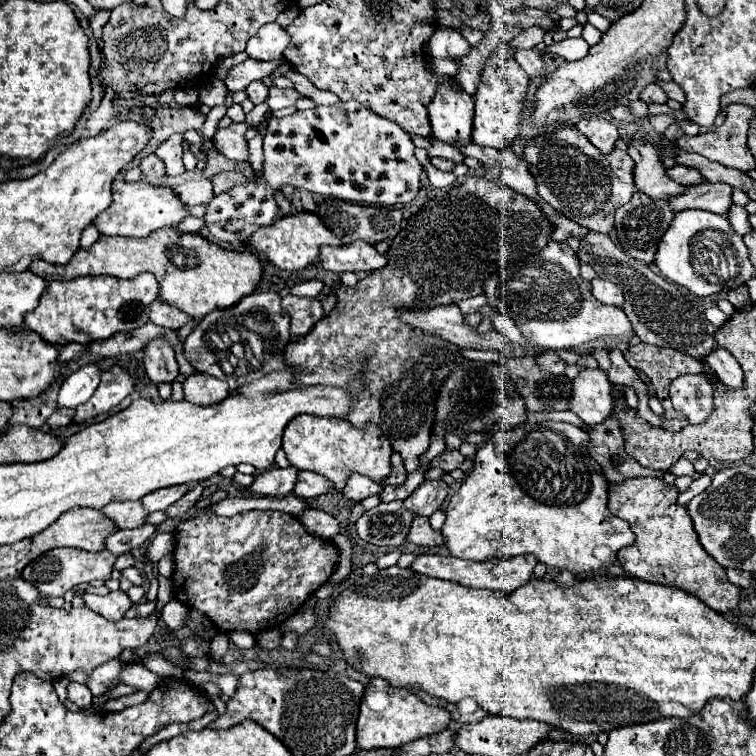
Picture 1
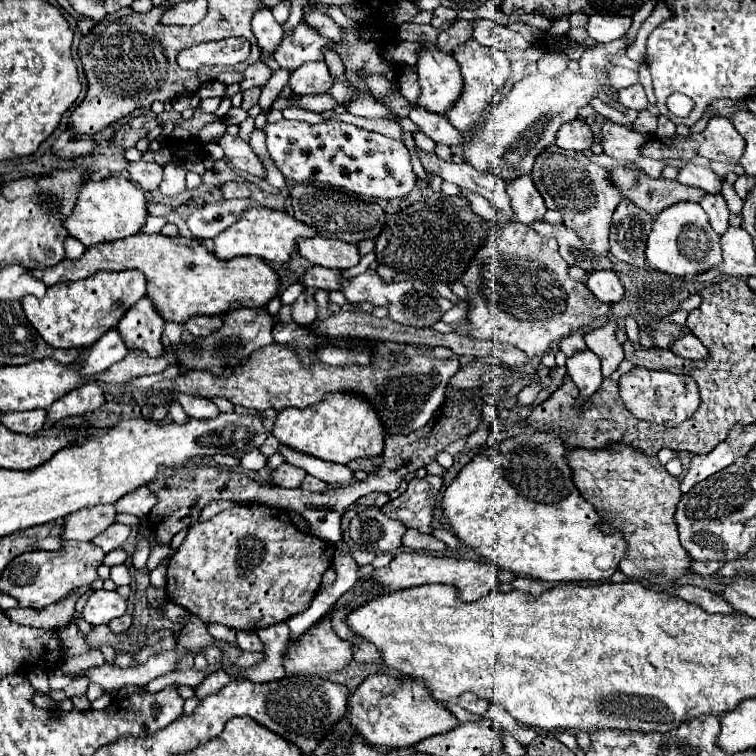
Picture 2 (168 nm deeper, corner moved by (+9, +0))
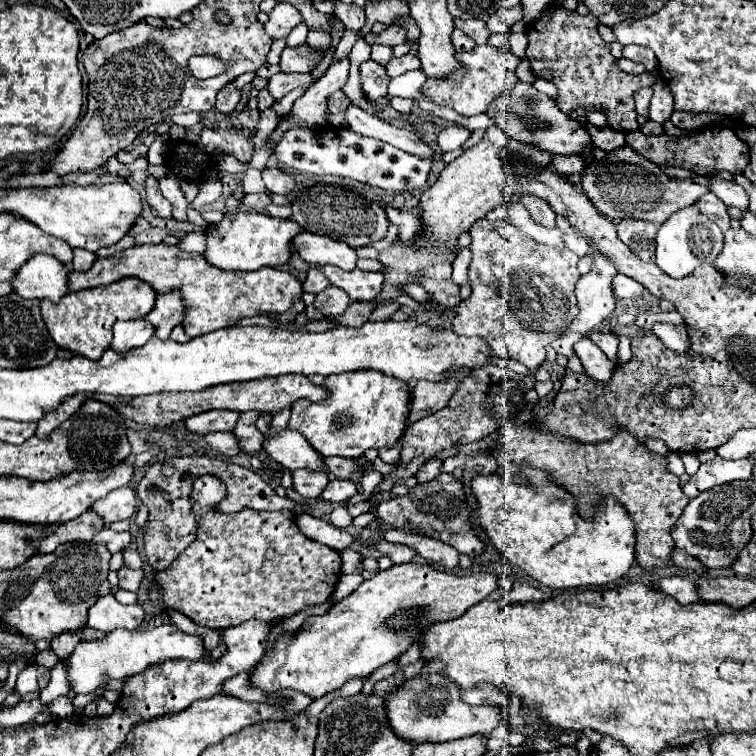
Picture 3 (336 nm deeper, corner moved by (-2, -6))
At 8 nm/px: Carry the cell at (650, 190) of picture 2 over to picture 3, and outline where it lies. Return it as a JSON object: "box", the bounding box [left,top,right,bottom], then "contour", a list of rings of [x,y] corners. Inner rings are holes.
{"box":[582,146,708,224],"contour":[[[620,146],[618,150],[608,152],[604,160],[588,162],[582,172],[582,190],[596,206],[596,210],[610,218],[614,224],[618,224],[624,218],[662,224],[676,210],[696,204],[708,192],[706,186],[696,184],[694,180],[668,178],[656,164],[640,156],[630,146]]]}

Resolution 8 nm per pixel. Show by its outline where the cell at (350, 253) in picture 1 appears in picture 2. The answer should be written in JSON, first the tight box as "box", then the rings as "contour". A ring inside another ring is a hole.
{"box":[297,236,359,270],"contour":[[[321,236],[301,238],[297,240],[297,248],[303,258],[307,258],[315,266],[347,270],[359,264],[357,244],[345,244],[341,240],[327,240]]]}

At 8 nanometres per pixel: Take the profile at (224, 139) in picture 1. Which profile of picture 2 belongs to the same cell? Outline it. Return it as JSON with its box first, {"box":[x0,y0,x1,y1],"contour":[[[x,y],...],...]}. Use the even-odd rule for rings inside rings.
{"box":[219,134,265,176],"contour":[[[225,134],[219,138],[219,146],[225,150],[225,160],[229,160],[237,170],[243,170],[253,176],[265,176],[265,168],[261,166],[259,158],[251,150],[251,146],[241,140],[239,136]]]}

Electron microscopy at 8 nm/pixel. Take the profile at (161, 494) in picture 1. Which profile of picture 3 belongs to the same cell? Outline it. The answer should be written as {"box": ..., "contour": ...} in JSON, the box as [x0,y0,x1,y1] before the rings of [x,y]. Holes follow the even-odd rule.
{"box":[90,486,140,526],"contour":[[[122,486],[122,488],[112,490],[112,494],[108,494],[106,498],[94,502],[90,508],[108,526],[112,522],[132,518],[136,514],[136,510],[138,510],[138,504],[140,504],[140,500],[136,498],[134,490],[130,486]]]}

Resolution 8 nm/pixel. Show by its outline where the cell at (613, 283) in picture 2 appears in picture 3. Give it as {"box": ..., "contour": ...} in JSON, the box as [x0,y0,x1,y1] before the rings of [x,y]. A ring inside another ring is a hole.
{"box":[614,274,644,298],"contour":[[[616,274],[614,276],[614,294],[616,298],[640,298],[644,294],[644,286],[636,282],[634,278]]]}

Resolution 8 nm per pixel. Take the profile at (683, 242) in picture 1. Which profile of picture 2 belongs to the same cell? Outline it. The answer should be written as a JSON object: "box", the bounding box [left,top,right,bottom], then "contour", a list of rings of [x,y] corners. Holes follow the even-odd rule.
{"box":[647,204,721,278],"contour":[[[673,204],[653,220],[653,230],[647,240],[647,262],[675,278],[705,274],[721,264],[721,236],[711,228],[699,204]]]}

